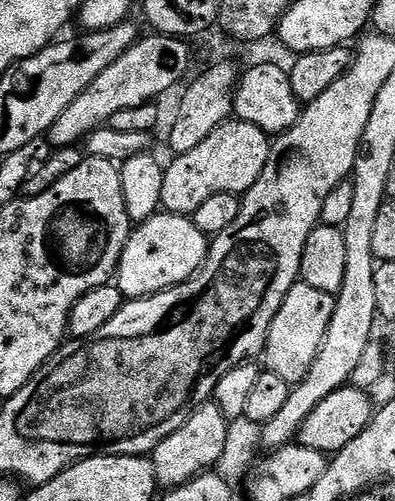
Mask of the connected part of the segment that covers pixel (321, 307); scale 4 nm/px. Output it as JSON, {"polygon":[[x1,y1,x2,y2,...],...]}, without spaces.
{"polygon":[[304,283,293,285,291,291,287,291,287,299,283,299,283,307,279,307,265,340,263,365,268,372,279,375,279,379,287,379,291,387,305,378,327,335,334,300,334,294]]}

